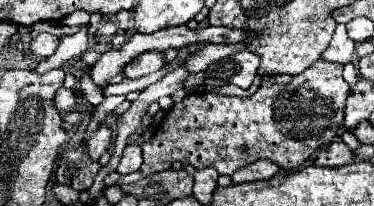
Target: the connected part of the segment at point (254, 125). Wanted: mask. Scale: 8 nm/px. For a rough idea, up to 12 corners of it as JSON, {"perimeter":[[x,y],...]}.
{"perimeter":[[341,63],[265,79],[247,99],[191,91],[143,145],[233,175],[249,159],[303,167],[343,125]]}

